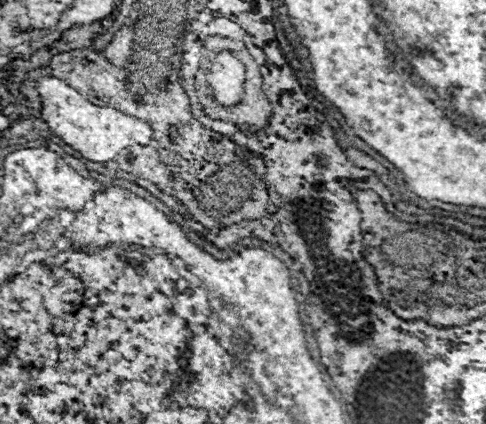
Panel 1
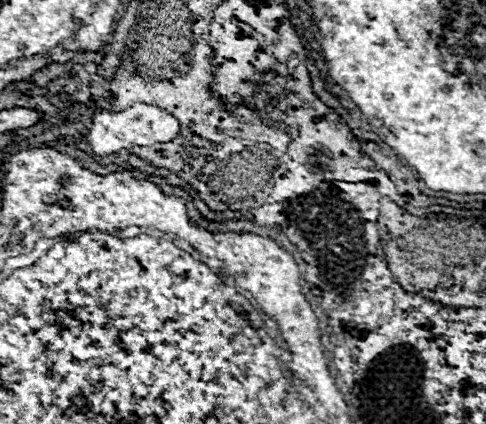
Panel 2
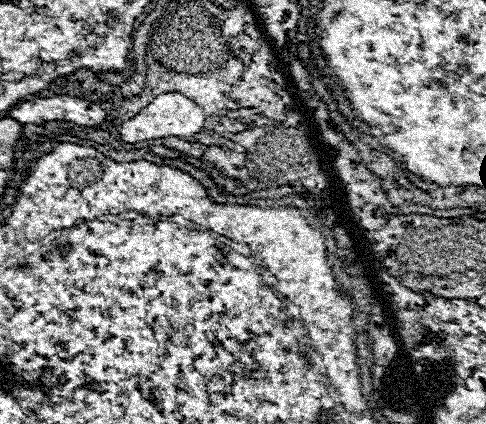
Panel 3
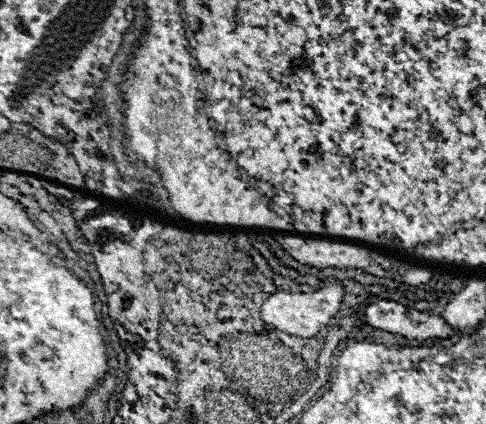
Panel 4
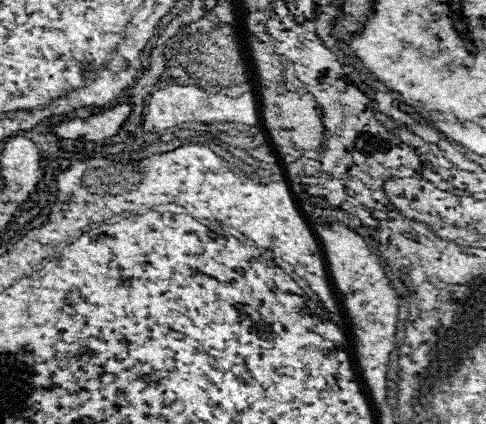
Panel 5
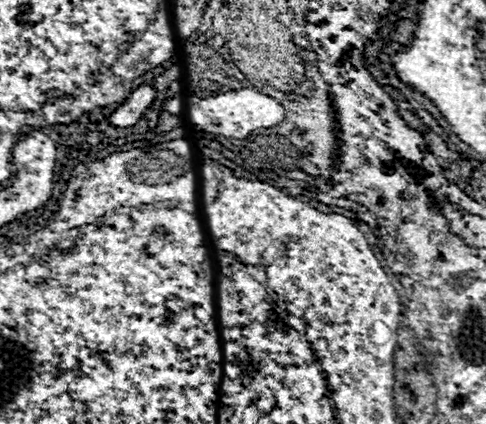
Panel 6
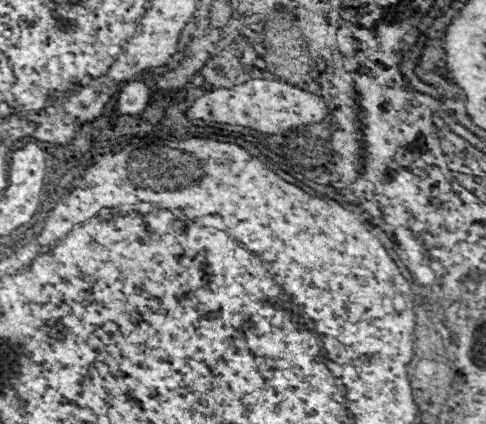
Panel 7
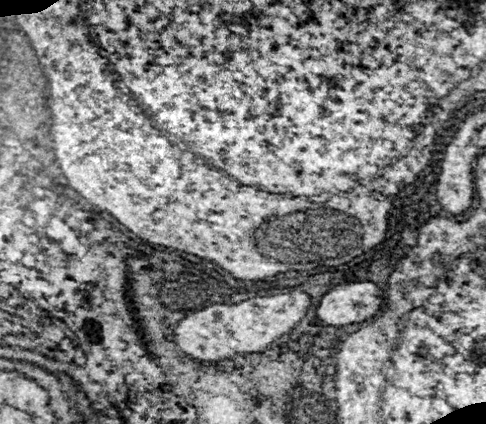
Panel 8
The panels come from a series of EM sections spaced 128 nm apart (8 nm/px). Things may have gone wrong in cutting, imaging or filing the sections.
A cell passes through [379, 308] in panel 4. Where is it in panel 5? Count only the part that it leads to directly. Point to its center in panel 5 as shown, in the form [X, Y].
[97, 128]

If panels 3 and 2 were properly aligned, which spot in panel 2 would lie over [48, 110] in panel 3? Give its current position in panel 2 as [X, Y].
[36, 116]

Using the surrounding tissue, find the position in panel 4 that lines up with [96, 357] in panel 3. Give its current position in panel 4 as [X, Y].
[418, 104]

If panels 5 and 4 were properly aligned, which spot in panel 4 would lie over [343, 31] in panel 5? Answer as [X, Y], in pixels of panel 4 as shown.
[89, 352]

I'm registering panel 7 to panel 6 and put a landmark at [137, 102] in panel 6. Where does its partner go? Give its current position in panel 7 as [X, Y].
[122, 104]

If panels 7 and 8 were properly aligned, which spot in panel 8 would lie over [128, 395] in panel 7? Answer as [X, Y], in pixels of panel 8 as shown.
[309, 6]

